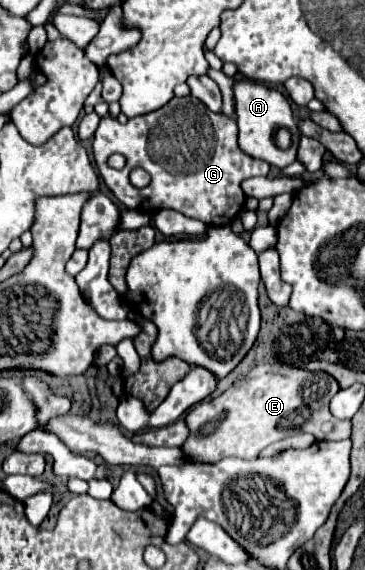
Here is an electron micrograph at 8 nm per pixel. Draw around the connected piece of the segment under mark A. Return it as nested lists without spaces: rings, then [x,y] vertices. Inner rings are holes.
[[[241,77],[241,79],[233,81],[233,99],[235,99],[235,119],[237,119],[237,127],[239,127],[239,147],[247,155],[263,159],[279,169],[293,163],[295,155],[297,155],[297,147],[299,147],[299,129],[297,129],[297,121],[293,117],[293,111],[287,103],[285,95],[263,83]],[[281,127],[291,131],[289,147],[279,147],[275,143],[275,133]]]

